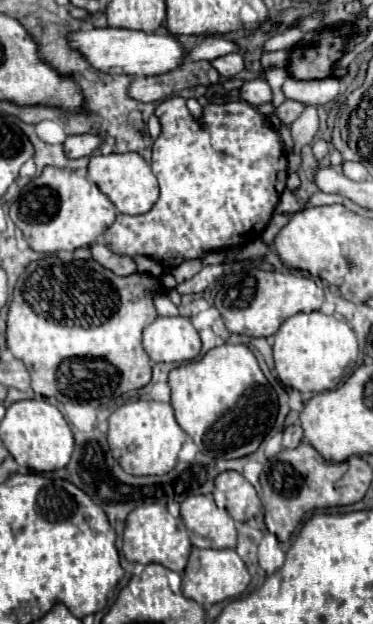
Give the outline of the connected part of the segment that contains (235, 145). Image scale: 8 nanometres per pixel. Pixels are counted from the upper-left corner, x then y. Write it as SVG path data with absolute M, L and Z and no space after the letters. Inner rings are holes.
M182 97L162 101L154 115L162 123L162 133L152 147L152 171L160 183L160 199L144 215L118 215L104 233L104 245L118 255L146 255L166 269L178 267L182 261L198 259L210 251L238 247L262 233L266 219L270 221L282 191L286 189L286 149L280 133L246 101L206 105L204 119L188 115Z

